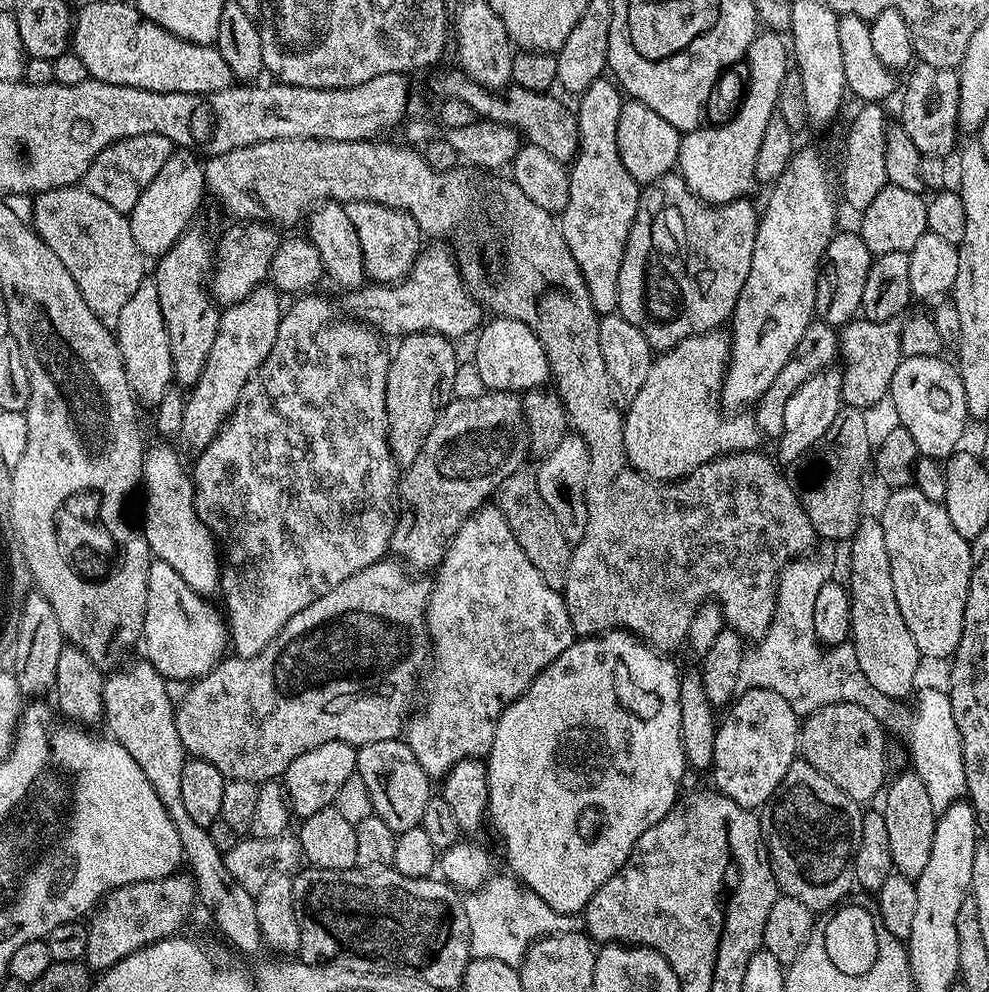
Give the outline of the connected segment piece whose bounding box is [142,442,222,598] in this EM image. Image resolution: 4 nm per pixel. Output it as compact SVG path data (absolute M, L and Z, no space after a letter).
M160 442L147 449L144 453L144 479L142 481L142 493L144 492L144 520L142 527L144 537L150 546L155 559L166 562L170 570L178 570L188 586L194 591L199 592L201 596L208 598L215 593L220 586L220 570L222 567L222 556L218 551L216 537L198 518L196 513L196 492L192 489L192 478L189 469L184 469L184 464L180 461L180 456L171 448L171 443Z

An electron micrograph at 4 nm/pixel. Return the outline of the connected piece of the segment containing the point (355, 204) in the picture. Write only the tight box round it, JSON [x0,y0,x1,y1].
[344,200,422,284]

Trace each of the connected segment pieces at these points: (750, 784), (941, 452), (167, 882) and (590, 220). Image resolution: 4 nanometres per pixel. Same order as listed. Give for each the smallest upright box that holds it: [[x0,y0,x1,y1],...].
[[710,688,801,809],[890,355,970,461],[83,874,194,974],[558,78,642,314]]

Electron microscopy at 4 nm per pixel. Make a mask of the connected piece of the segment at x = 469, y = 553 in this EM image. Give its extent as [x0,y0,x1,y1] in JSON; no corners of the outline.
[406,506,574,778]

